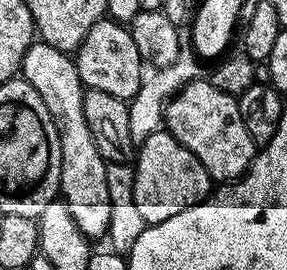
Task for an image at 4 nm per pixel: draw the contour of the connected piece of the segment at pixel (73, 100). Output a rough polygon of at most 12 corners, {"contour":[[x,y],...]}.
{"contour":[[33,42],[19,74],[62,149],[60,195],[90,241],[113,215],[71,54]]}

